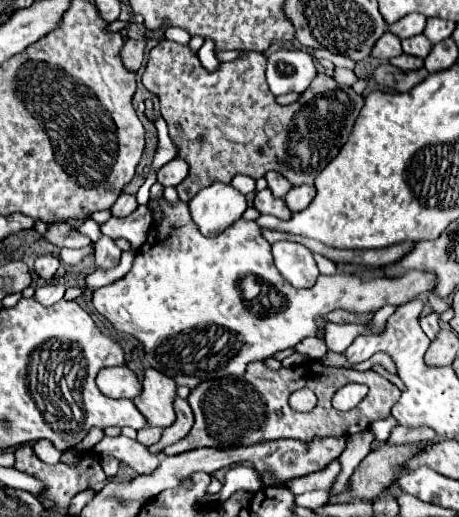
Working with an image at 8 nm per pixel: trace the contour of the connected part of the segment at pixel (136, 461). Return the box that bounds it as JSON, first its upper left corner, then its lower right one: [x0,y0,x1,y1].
[94,435,160,473]

